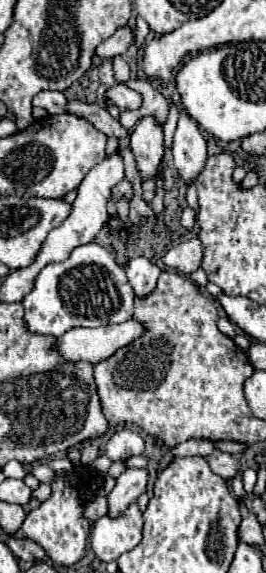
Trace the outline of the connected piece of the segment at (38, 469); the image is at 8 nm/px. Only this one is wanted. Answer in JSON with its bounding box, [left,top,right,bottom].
[31,463,55,483]

